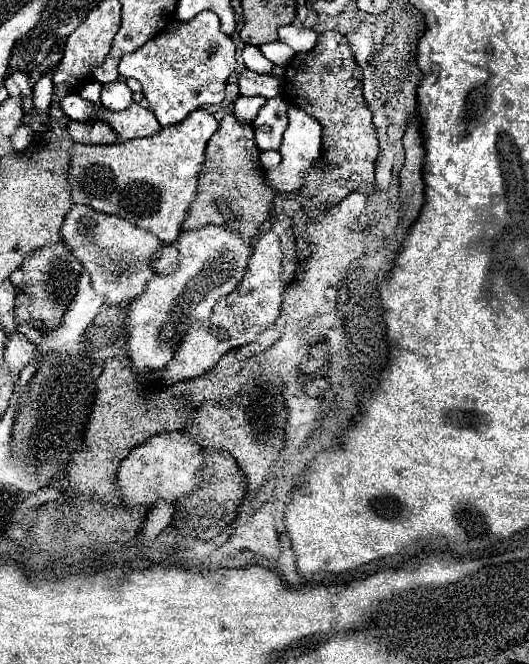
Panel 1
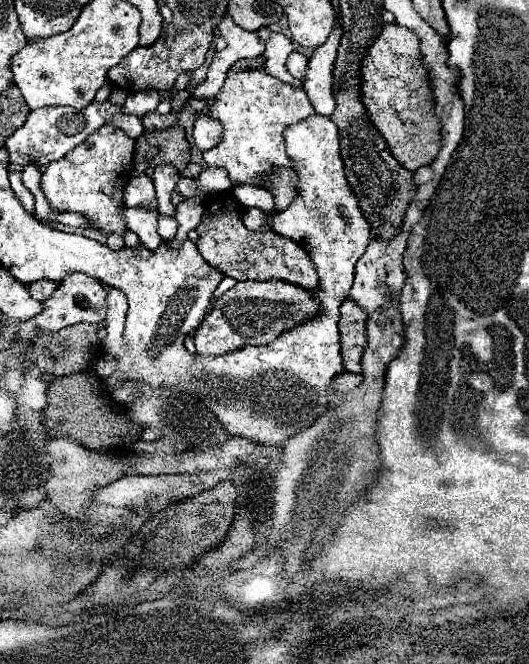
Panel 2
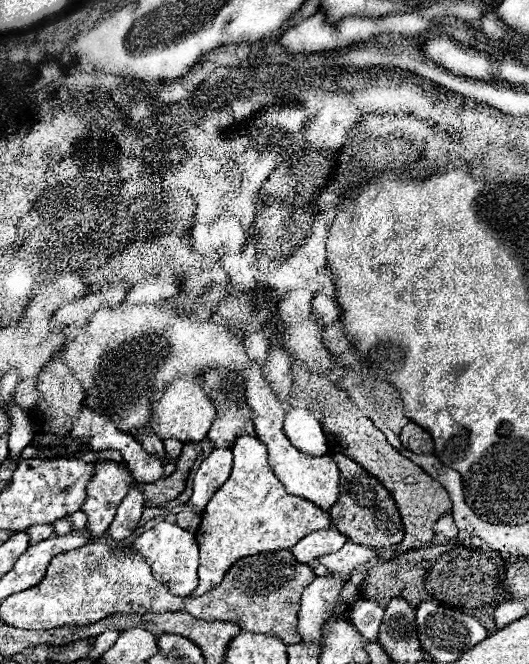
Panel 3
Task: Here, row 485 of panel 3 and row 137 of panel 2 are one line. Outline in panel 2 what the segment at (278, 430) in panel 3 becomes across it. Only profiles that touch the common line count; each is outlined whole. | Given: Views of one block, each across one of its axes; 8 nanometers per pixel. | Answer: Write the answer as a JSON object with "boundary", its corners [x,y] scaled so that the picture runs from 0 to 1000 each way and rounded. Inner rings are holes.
{"boundary":[[[586,172],[582,178],[560,184],[556,190],[544,190],[537,196],[537,211],[541,211],[541,232],[552,238],[556,256],[563,262],[563,298],[537,319],[514,322],[510,337],[514,337],[514,343],[522,343],[526,352],[563,364],[582,380],[586,392],[594,395],[594,404],[605,416],[601,434],[594,437],[594,449],[601,449],[605,464],[594,479],[533,500],[518,512],[518,524],[533,533],[533,551],[541,551],[541,557],[552,563],[552,569],[560,569],[560,575],[567,575],[563,569],[578,572],[578,596],[548,596],[548,608],[552,605],[556,608],[578,605],[578,645],[582,645],[586,639],[594,639],[594,630],[620,614],[620,578],[624,578],[628,566],[643,563],[650,557],[647,536],[643,536],[643,509],[639,509],[643,461],[658,449],[662,431],[669,425],[669,398],[692,380],[692,370],[699,367],[703,352],[699,352],[699,340],[688,331],[688,322],[677,310],[677,298],[662,289],[662,280],[654,274],[650,247],[643,238],[639,193],[631,190],[631,184],[620,175]]]}

